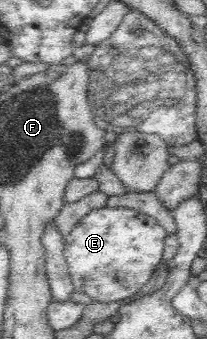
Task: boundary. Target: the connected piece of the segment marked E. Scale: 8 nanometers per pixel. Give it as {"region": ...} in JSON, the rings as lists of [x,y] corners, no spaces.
{"region":[[[105,207],[89,212],[64,242],[64,257],[74,292],[85,292],[103,304],[139,292],[161,264],[164,244],[169,238],[157,222],[156,218],[129,208]]]}

